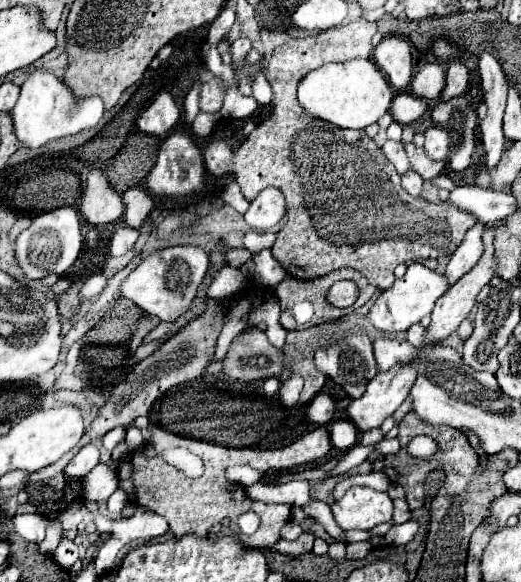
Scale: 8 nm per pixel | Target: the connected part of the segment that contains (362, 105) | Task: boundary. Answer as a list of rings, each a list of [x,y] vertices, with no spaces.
[[[370,59],[326,63],[310,71],[310,75],[306,75],[298,85],[298,101],[310,115],[344,129],[366,129],[368,125],[378,123],[378,119],[390,109],[392,97],[394,91],[388,79]]]

